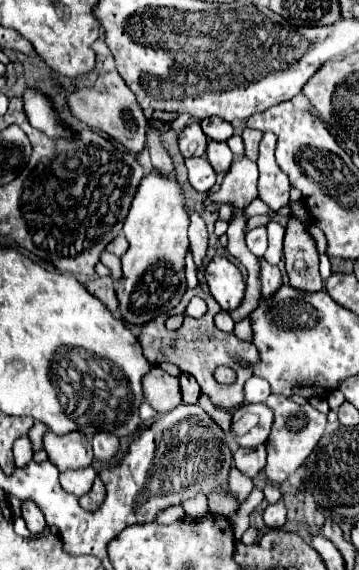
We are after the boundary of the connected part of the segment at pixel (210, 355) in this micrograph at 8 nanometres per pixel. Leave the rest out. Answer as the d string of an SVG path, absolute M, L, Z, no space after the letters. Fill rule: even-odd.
M201 286L193 288L193 290L187 290L187 294L183 296L181 304L175 306L171 312L165 312L149 322L145 322L141 326L141 334L139 334L139 342L143 346L143 352L145 352L145 358L149 360L151 366L159 366L161 362L171 362L175 366L179 366L179 362L183 360L183 372L189 372L197 378L203 394L207 394L211 398L211 402L217 406L217 408L223 408L223 410L235 410L239 408L243 402L245 402L245 396L243 396L243 384L253 376L253 370L251 366L247 368L241 368L233 362L233 356L241 356L245 360L249 360L249 364L257 364L259 362L259 350L253 342L245 342L245 340L239 340L233 332L227 334L227 332L221 332L215 328L213 324L213 316L219 312L221 308L217 306L217 302L213 300L211 294L203 292ZM193 296L201 296L207 306L209 306L209 312L203 316L203 318L191 318L191 316L185 316L183 320L183 326L177 330L177 332L169 332L165 328L165 318L171 316L171 314L185 314L185 308L189 304L189 300ZM219 366L229 366L235 370L237 374L237 380L233 384L219 384L213 376L215 368Z

